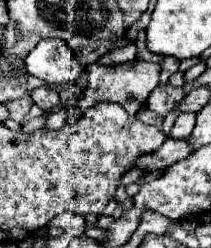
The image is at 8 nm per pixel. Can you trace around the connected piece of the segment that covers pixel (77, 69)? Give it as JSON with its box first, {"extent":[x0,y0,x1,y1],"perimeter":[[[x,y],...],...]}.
{"extent":[27,39,85,85],"perimeter":[[[43,39],[27,55],[27,73],[43,79],[49,85],[65,85],[77,81],[85,67],[61,39]]]}

